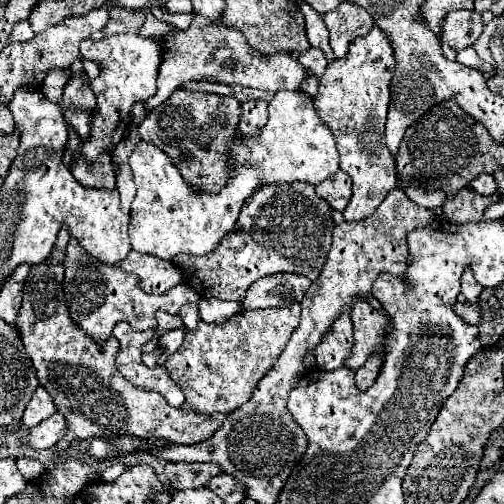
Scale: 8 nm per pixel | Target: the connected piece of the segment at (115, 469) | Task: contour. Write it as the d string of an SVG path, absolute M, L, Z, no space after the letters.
M121 463L112 464L111 467L105 469L101 478L104 482L112 482L116 478L118 478L126 469L126 466Z

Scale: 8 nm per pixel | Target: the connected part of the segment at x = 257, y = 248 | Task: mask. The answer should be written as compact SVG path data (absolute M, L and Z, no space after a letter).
M307 182L289 184L263 184L251 198L245 200L237 230L207 256L177 256L173 262L183 274L183 282L193 286L201 298L219 298L241 302L247 288L271 274L291 272L317 280L331 248L331 206L315 194Z

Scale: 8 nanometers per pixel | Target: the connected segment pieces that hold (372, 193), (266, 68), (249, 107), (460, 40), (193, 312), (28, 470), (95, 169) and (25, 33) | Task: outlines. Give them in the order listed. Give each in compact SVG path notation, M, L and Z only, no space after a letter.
M373 26L367 36L355 38L349 44L345 58L329 62L321 76L319 94L313 100L319 118L329 126L339 150L339 168L353 180L353 196L343 210L345 220L359 222L373 214L381 198L397 186L395 160L385 150L385 118L391 100L389 84L395 74L395 52L389 38L379 26Z
M153 14L147 16L145 24L139 30L141 36L153 36L163 42L163 58L159 64L157 92L145 102L145 112L149 114L155 106L165 102L183 82L219 82L219 84L239 84L247 88L257 88L265 92L279 90L299 90L305 76L303 66L293 54L261 54L249 46L245 36L227 26L221 20L209 20L195 14L187 30L179 30L169 22L157 20Z
M251 100L241 104L243 114L239 120L239 132L247 138L257 138L257 132L267 124L267 102Z
M455 10L445 18L445 30L439 34L443 56L455 60L457 52L471 46L483 32L481 12L475 10Z
M185 304L181 310L179 310L179 316L183 318L183 324L187 330L195 330L197 328L197 322L199 322L199 308L197 304Z
M20 458L17 460L16 464L19 471L28 482L39 478L45 470L44 465L40 461L32 458Z
M101 154L95 164L87 164L83 156L73 160L71 172L75 180L85 188L115 188L115 170L111 164L111 154Z
M25 20L25 22L19 22L19 24L13 28L11 40L13 40L13 42L27 42L27 40L31 40L33 36L35 36L35 32L31 30L29 22Z

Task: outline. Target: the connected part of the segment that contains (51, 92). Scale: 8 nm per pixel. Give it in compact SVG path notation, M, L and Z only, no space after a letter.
M61 68L49 70L49 74L45 76L42 84L42 92L45 97L53 103L58 103L69 78L71 78L71 70L69 68L67 70L61 70Z

